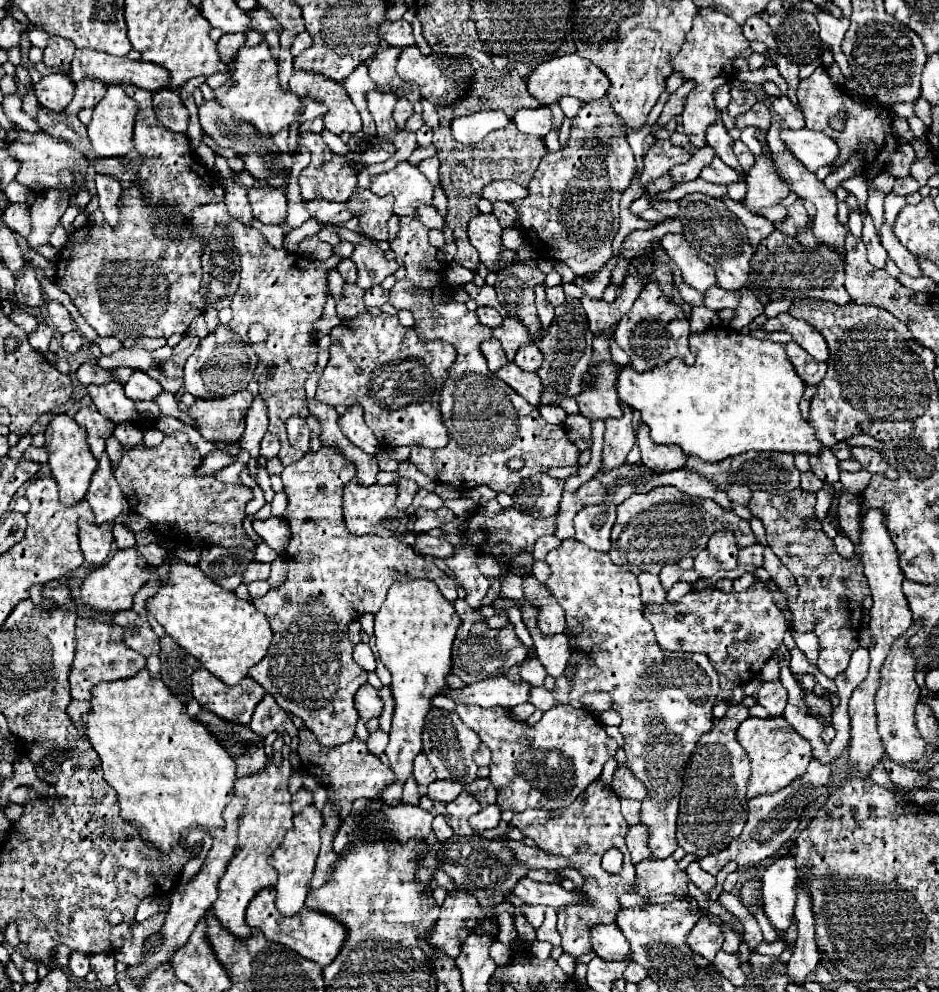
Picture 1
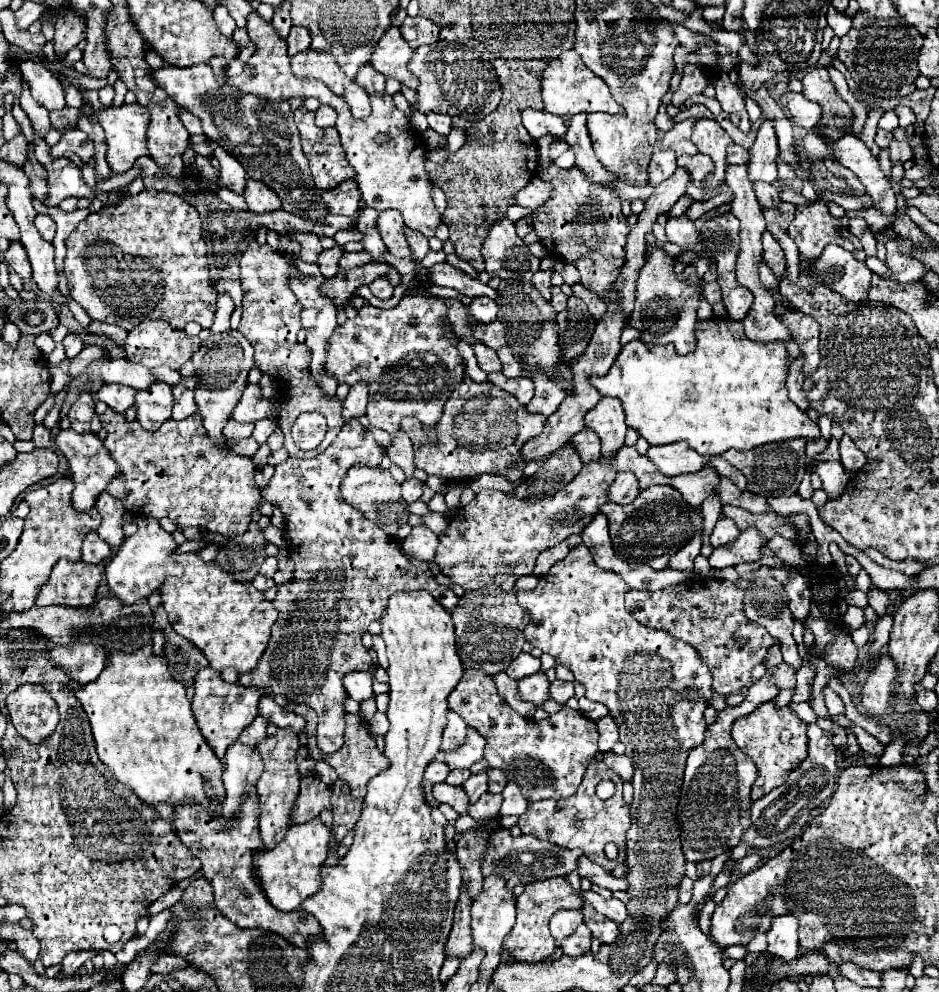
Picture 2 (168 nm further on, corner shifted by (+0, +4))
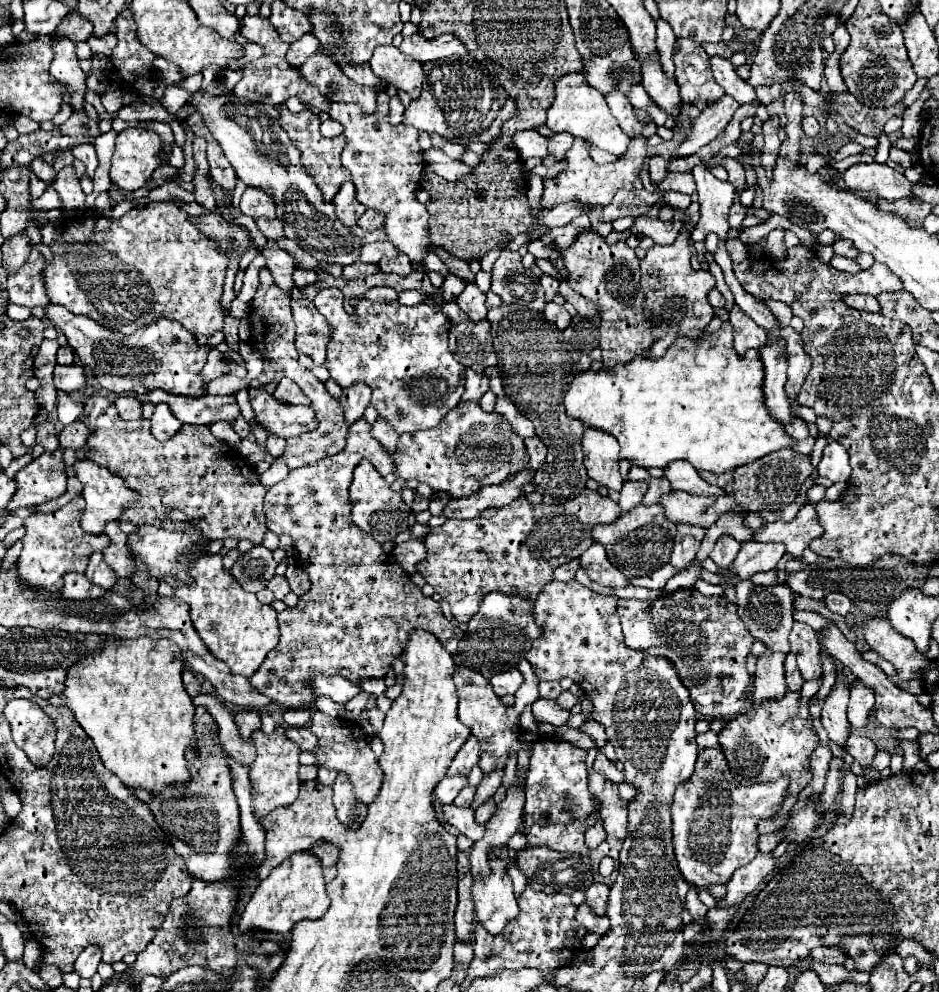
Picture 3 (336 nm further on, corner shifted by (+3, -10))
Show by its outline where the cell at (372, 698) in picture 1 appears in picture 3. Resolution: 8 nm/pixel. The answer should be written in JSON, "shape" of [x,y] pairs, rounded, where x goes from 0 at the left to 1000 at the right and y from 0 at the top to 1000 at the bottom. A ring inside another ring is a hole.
{"shape":[[[338,679],[335,683],[329,683],[331,685],[331,692],[333,692],[333,698],[340,702],[340,700],[346,700],[350,702],[353,706],[361,708],[361,710],[367,710],[370,706],[374,706],[378,700],[384,698],[382,692],[374,690],[370,683],[365,681],[348,681],[348,679]]]}

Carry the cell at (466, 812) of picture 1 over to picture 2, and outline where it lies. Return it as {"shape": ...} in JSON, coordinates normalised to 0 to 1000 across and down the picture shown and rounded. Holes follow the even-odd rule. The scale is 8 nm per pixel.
{"shape":[[[518,778],[515,780],[507,780],[507,782],[501,782],[494,790],[492,790],[496,802],[498,802],[498,810],[505,810],[518,796],[520,796],[520,782]]]}

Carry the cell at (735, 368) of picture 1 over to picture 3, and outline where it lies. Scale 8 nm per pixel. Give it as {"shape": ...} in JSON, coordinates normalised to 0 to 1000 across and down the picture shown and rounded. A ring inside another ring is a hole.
{"shape":[[[772,324],[764,335],[753,337],[747,344],[723,339],[704,361],[681,361],[670,369],[655,369],[653,373],[625,371],[614,375],[602,397],[602,411],[608,421],[621,425],[625,431],[655,440],[661,450],[659,464],[670,464],[672,470],[710,472],[719,464],[732,464],[742,474],[768,478],[813,462],[819,456],[842,452],[847,446],[815,413],[813,377],[808,355],[796,353],[793,359],[783,357],[781,332]]]}

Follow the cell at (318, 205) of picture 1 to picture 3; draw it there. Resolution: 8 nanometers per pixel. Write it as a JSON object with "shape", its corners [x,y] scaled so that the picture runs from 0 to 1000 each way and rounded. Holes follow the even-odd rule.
{"shape":[[[367,183],[363,188],[363,192],[359,194],[357,202],[357,212],[359,212],[359,220],[363,220],[363,224],[367,224],[367,228],[378,228],[382,218],[391,212],[380,200],[378,200],[378,188],[376,183]]]}

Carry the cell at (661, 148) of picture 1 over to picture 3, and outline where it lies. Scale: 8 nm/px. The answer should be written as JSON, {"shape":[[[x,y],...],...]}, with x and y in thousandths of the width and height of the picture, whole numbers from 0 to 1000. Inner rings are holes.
{"shape":[[[764,101],[761,105],[753,107],[747,113],[747,117],[740,119],[732,141],[723,147],[721,157],[736,157],[747,147],[761,141],[770,133],[770,129],[778,123],[785,109],[787,109],[787,103],[783,103],[783,101]]]}

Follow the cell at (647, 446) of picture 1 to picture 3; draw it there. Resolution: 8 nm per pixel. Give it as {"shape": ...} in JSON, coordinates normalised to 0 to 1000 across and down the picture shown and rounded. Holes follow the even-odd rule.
{"shape":[[[717,466],[717,470],[708,472],[708,480],[715,486],[717,494],[727,494],[738,500],[764,500],[772,498],[770,492],[753,488],[734,466]]]}

